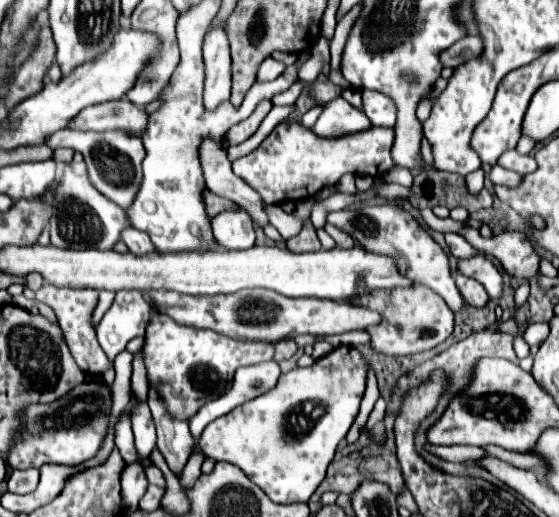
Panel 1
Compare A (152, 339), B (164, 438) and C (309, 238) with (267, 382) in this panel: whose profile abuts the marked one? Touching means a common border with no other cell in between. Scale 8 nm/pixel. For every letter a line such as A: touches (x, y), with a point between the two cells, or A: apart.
A: touches (231, 383)
B: touches (190, 431)
C: apart

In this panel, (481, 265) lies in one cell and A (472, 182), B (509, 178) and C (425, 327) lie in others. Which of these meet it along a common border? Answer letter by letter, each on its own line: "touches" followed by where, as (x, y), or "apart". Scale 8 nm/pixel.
A: apart
B: apart
C: apart

